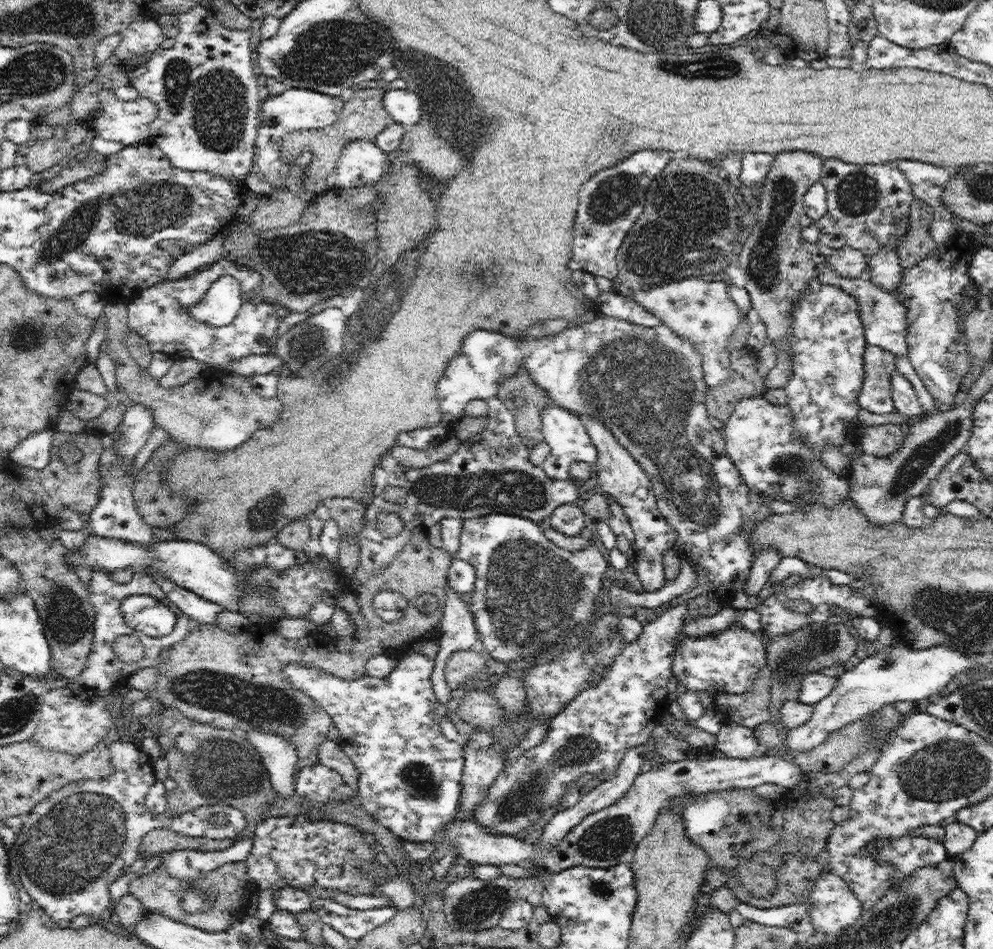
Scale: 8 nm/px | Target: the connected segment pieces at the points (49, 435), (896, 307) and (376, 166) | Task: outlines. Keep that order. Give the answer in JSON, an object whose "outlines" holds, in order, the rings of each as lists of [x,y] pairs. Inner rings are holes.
{"outlines":[[[[54,430],[30,434],[8,453],[8,460],[28,468],[43,469],[51,459],[54,434]]],[[[822,262],[817,268],[816,279],[822,284],[838,285],[844,292],[856,297],[858,313],[865,331],[865,340],[872,346],[880,346],[888,352],[893,352],[896,357],[908,357],[907,335],[909,325],[907,313],[909,309],[898,301],[894,293],[888,293],[876,286],[865,275],[858,278],[838,276],[827,262]]],[[[350,141],[342,151],[342,156],[336,168],[327,178],[327,189],[330,188],[356,188],[369,184],[375,186],[389,175],[393,163],[388,162],[387,153],[384,152],[375,141]]]]}

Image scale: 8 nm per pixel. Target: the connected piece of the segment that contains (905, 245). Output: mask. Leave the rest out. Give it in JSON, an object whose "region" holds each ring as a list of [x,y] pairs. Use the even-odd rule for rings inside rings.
{"region":[[[912,200],[909,227],[904,240],[896,246],[899,264],[903,268],[913,267],[933,253],[935,241],[931,237],[929,225],[933,221],[934,209],[923,200]]]}

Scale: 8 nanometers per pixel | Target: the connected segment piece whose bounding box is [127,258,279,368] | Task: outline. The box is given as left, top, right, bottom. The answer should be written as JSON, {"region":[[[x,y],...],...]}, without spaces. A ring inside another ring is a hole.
{"region":[[[226,258],[199,269],[188,278],[170,280],[140,292],[127,305],[129,328],[140,334],[149,344],[152,352],[168,354],[174,360],[194,358],[211,368],[228,367],[242,358],[253,355],[273,354],[271,338],[278,331],[278,313],[268,301],[254,302],[251,292],[262,282],[262,275],[246,265]],[[230,275],[240,281],[242,305],[237,318],[229,325],[214,327],[200,323],[188,315],[188,310],[198,304],[218,278]]]}

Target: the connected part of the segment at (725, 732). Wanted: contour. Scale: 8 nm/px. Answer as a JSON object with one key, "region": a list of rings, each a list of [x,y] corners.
{"region":[[[726,722],[718,731],[713,749],[730,758],[749,759],[772,755],[767,746],[756,742],[753,729]]]}

